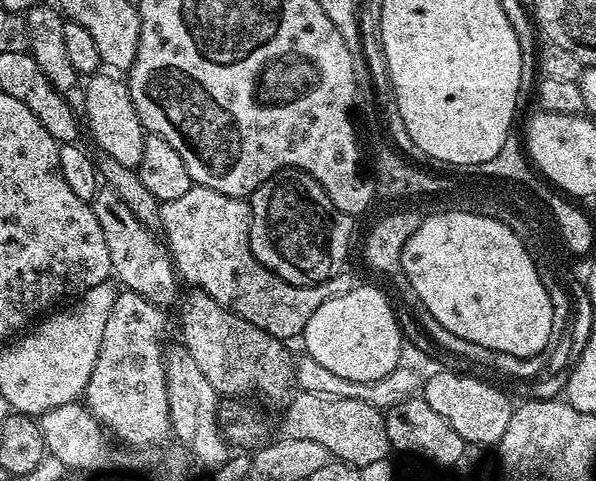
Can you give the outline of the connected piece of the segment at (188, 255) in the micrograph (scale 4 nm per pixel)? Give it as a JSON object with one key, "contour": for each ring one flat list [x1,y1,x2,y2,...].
{"contour":[[191,185,190,190,184,192,184,196,161,203,158,211,162,220,161,229,166,230,164,236,168,241,168,249,177,273,185,281,187,278,191,287,204,291,208,296,212,296,212,300,227,306,229,310,234,310,241,318,256,324,256,328,268,332,273,338,297,339,308,320,312,320,312,312,316,312,316,308,320,308,324,300,344,296,344,292,353,290,356,285,356,279,349,272,343,272,318,282,315,286,297,286,260,264,250,247,249,201,233,198,224,192,216,192,207,186]]}

